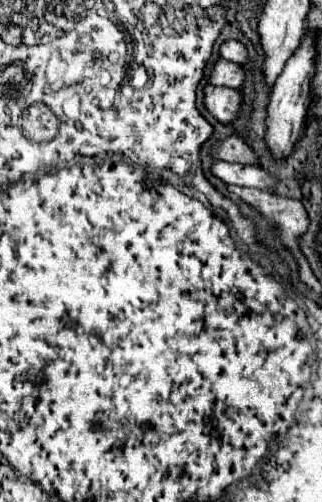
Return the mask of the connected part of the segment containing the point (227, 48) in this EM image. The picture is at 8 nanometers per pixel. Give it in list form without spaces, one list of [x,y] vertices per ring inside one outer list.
[[[225,41],[221,43],[219,55],[231,63],[243,63],[247,59],[247,49],[239,41]]]

